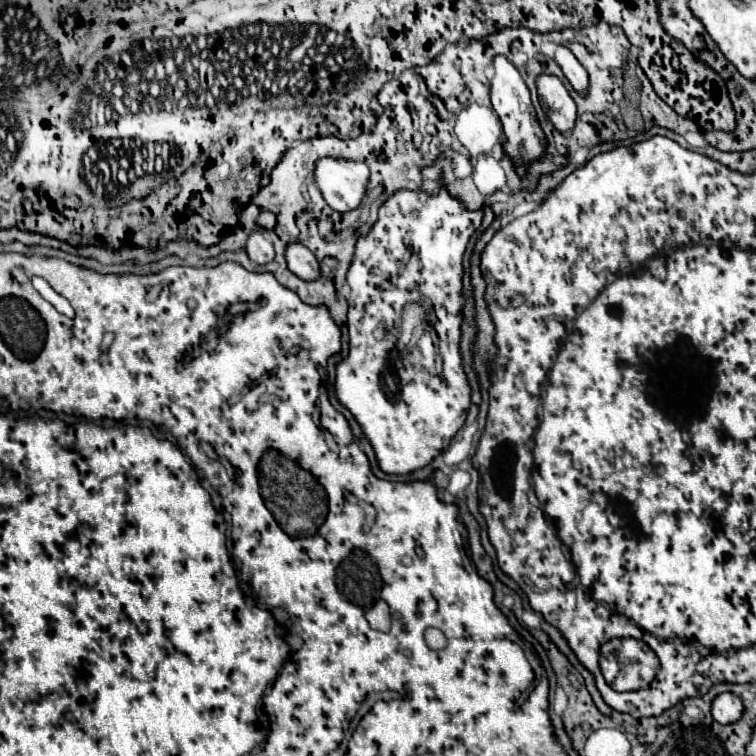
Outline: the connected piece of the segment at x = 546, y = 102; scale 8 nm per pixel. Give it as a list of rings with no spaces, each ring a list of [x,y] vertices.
[[[540,76],[538,94],[540,94],[542,110],[548,114],[552,126],[560,134],[572,132],[576,124],[576,104],[570,98],[564,84],[556,76]]]

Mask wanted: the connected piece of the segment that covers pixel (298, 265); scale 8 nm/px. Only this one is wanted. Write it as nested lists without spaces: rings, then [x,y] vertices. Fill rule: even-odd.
[[[290,244],[286,252],[288,268],[302,280],[318,280],[320,278],[320,264],[314,264],[314,254],[304,248],[302,244]]]

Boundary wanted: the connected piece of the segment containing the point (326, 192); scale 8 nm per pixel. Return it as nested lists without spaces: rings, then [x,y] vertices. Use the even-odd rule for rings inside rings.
[[[324,158],[316,162],[316,180],[330,208],[344,214],[360,206],[368,188],[370,170],[360,162]]]

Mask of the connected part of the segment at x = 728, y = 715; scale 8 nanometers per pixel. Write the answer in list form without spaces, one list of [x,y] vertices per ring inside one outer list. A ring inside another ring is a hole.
[[[724,692],[716,696],[716,700],[712,702],[712,718],[720,724],[734,724],[742,718],[742,714],[744,714],[744,706],[736,694]]]

